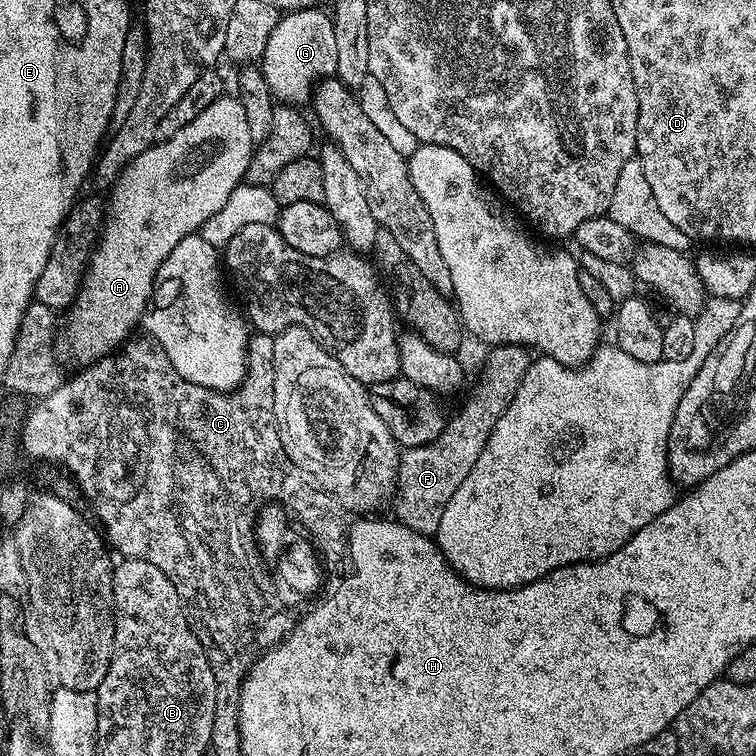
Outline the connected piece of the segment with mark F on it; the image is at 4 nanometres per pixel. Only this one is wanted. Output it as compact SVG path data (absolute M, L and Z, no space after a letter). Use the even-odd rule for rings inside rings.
M497 344L487 351L488 357L480 368L480 377L468 401L461 406L460 413L445 423L438 438L417 448L401 451L398 477L400 505L395 515L401 524L419 532L434 534L438 530L446 502L454 498L454 490L462 486L466 474L470 474L474 462L478 462L494 425L498 423L498 418L502 418L502 414L506 414L506 406L514 402L514 394L518 394L518 386L522 386L522 378L526 378L526 370L534 359L533 353L522 344Z

